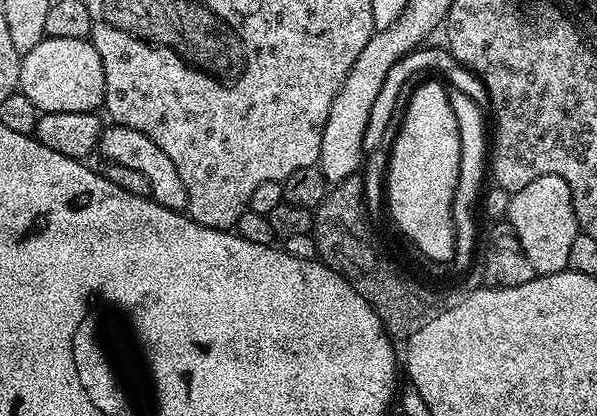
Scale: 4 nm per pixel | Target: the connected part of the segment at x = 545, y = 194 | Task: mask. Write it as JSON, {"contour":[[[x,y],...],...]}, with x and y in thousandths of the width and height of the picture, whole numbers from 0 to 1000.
{"contour":[[[906,421],[906,430],[893,430],[893,440],[856,466],[846,531],[859,546],[866,575],[873,575],[873,594],[898,659],[941,656],[950,647],[953,601],[973,553],[960,507],[953,440],[940,421]]]}

